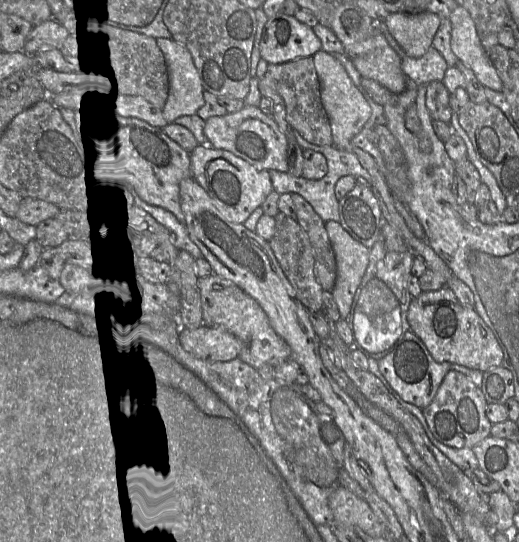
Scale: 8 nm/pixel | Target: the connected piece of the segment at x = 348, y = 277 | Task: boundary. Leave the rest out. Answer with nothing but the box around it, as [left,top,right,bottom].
[325,221,370,320]

